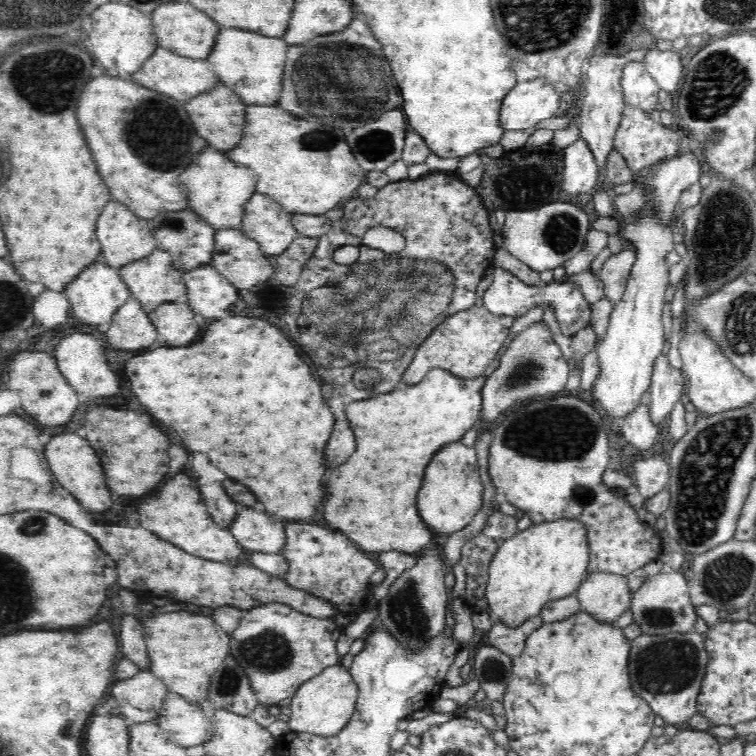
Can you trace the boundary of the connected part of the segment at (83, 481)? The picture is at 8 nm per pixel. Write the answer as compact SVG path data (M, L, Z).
M58 434L50 440L50 444L46 446L46 458L48 464L54 472L54 478L72 494L76 494L76 498L80 500L80 504L86 510L92 512L104 512L112 506L112 498L110 498L110 490L106 488L106 478L100 466L100 460L94 452L94 448L90 448L90 444L80 438L78 434Z

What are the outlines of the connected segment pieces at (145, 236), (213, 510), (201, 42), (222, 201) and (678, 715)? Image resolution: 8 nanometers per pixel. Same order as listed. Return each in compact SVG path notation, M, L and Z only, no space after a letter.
M111 200L103 208L96 226L98 230L95 236L101 244L101 261L116 270L124 268L127 264L134 264L134 261L144 260L144 257L158 248L151 226L118 201Z
M214 482L208 486L202 486L202 500L212 518L223 530L229 530L230 524L236 518L239 506L228 496L227 492L224 492L222 484Z
M188 2L159 4L150 17L159 46L191 59L206 59L221 29L218 24L214 24L214 20Z
M204 148L192 160L192 164L180 174L180 180L184 182L188 192L189 210L200 215L216 230L240 230L245 214L245 204L250 196L257 192L254 190L254 174L248 168L234 164L232 160L226 160L226 156L216 148Z
M694 631L665 635L642 634L630 643L631 687L638 696L646 700L654 714L663 718L666 725L685 728L690 718L698 714L697 698L701 693L701 680L708 661L705 637Z

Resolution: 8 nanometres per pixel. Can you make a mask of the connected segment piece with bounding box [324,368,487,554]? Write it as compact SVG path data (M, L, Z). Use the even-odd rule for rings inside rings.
M435 368L430 369L418 384L398 386L387 394L346 405L347 418L356 434L358 448L348 458L348 462L326 474L326 490L330 492L330 498L324 506L324 520L354 540L360 551L372 554L388 551L409 553L426 548L431 543L432 532L422 520L416 500L418 484L422 484L418 482L422 480L422 468L427 467L430 452L434 452L434 448L448 443L460 443L468 430L481 420L482 387L486 379L459 378L451 372Z

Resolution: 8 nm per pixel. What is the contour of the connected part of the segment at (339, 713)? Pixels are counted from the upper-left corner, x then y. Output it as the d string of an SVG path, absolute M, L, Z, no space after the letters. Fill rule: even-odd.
M330 665L309 681L302 683L294 692L289 706L292 711L289 727L297 733L312 733L312 735L320 735L327 740L332 740L332 737L339 735L343 728L349 725L357 705L358 693L358 685L350 676L349 669L344 665Z

